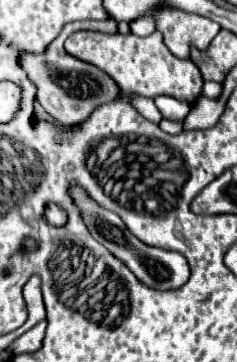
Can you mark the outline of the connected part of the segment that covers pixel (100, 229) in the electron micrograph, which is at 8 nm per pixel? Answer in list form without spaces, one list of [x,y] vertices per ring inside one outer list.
[[[78,187],[72,189],[72,197],[76,199],[76,205],[82,209],[82,217],[84,217],[84,223],[86,223],[90,235],[98,243],[102,243],[112,255],[116,255],[144,285],[148,285],[152,289],[178,289],[188,281],[190,267],[188,267],[184,255],[174,253],[174,251],[166,251],[160,247],[146,247],[146,243],[136,241],[136,237],[128,231],[128,227],[124,225],[124,221],[116,213],[98,207]]]

